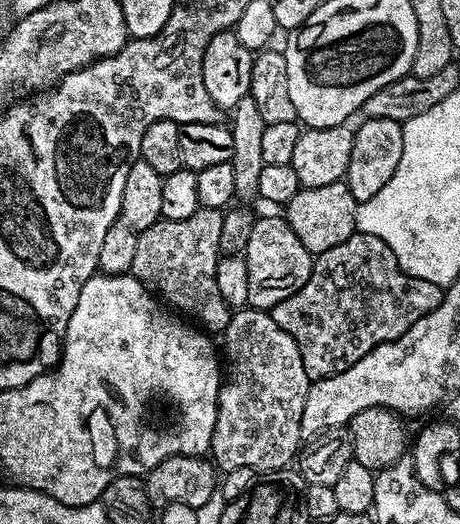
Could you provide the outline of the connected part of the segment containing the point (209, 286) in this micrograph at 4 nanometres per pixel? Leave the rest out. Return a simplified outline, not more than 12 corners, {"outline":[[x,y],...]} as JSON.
{"outline":[[223,210],[138,234],[130,272],[209,332],[233,316],[218,293]]}

